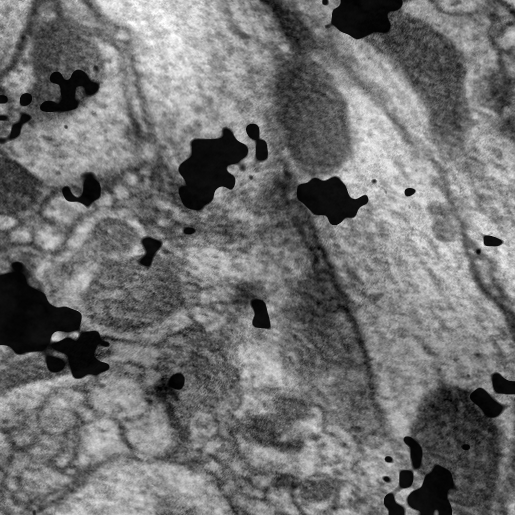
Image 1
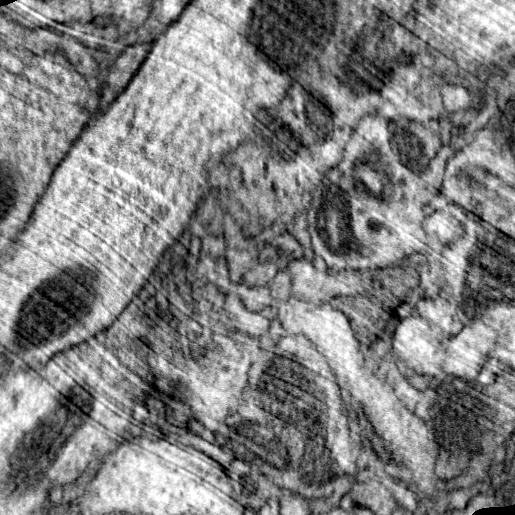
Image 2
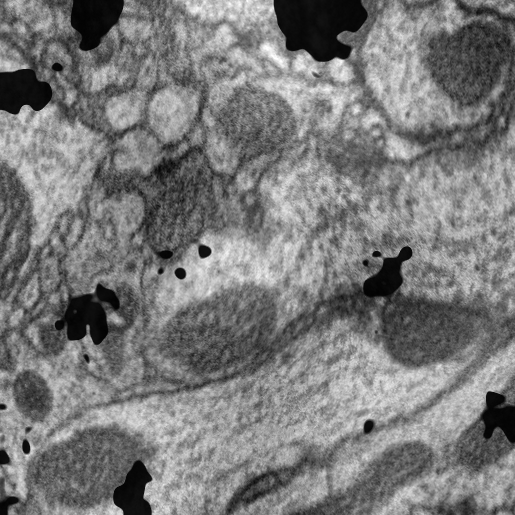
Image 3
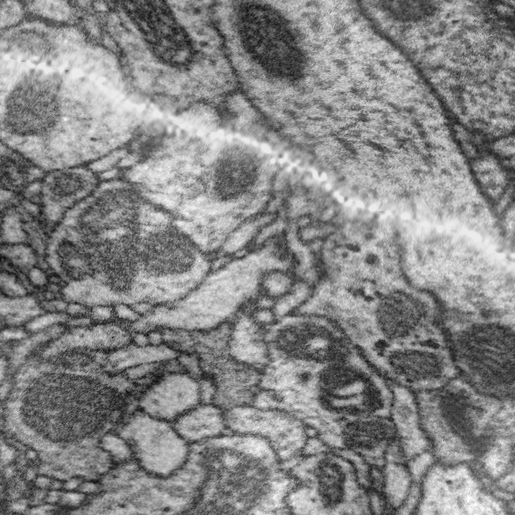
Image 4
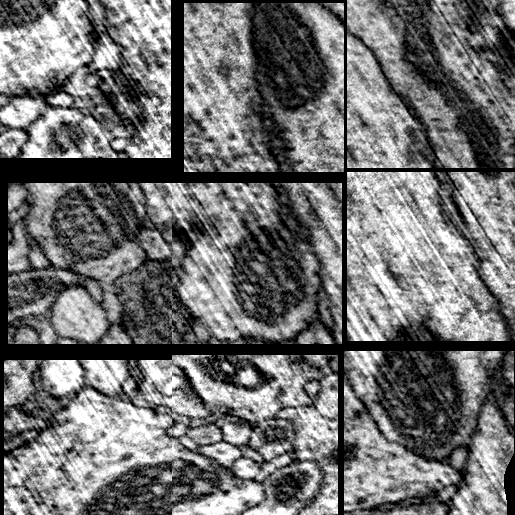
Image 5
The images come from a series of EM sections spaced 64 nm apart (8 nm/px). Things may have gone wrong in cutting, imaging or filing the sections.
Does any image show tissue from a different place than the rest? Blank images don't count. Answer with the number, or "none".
none

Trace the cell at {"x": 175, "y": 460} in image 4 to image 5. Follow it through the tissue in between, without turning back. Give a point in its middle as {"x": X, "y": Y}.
{"x": 63, "y": 375}

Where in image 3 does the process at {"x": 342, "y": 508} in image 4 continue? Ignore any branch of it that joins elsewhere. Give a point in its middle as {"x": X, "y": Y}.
{"x": 16, "y": 319}

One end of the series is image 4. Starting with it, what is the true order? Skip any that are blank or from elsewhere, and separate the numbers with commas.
4, 2, 1, 5, 3

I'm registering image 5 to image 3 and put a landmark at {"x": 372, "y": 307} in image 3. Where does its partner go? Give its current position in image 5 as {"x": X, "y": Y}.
{"x": 277, "y": 119}

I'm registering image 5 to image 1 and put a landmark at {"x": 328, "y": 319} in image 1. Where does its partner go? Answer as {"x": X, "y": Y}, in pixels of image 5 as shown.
{"x": 287, "y": 251}

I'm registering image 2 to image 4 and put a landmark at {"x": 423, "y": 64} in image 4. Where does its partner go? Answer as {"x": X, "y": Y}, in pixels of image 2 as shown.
{"x": 47, "y": 170}

